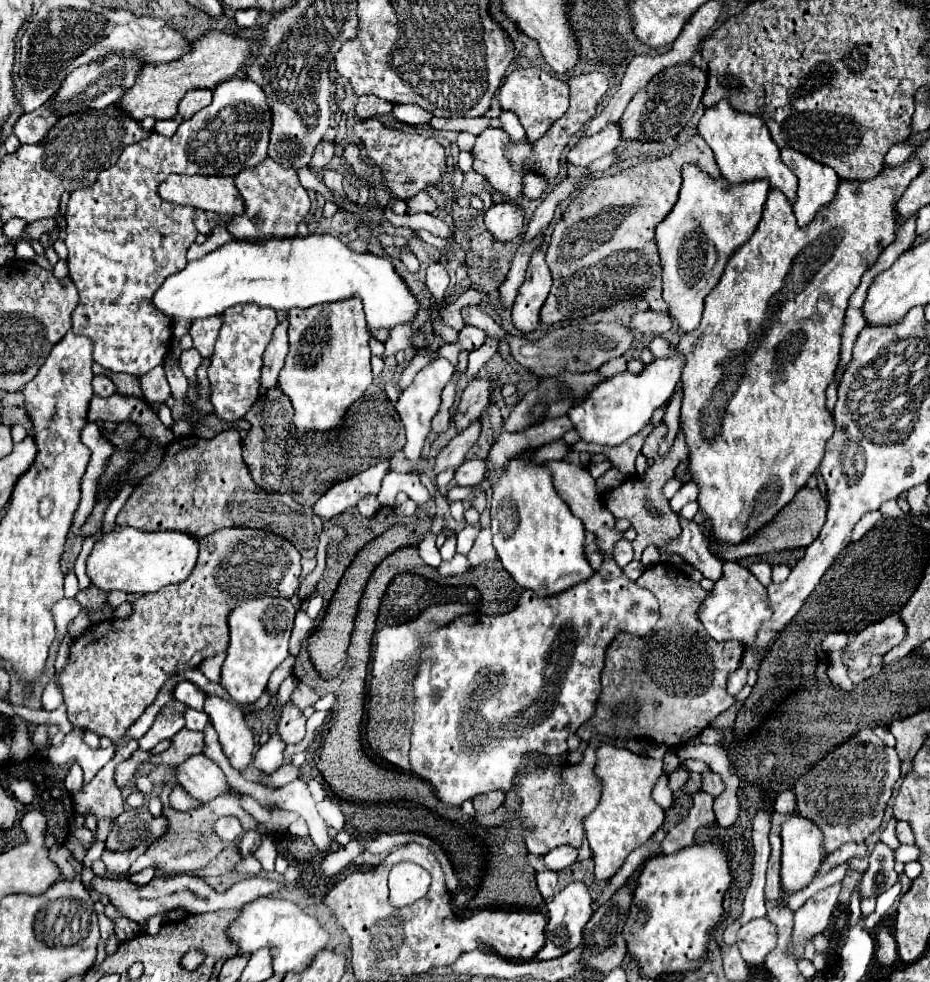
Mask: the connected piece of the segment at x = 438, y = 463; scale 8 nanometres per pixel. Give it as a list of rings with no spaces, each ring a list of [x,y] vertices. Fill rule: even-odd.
[[[475,420],[471,422],[469,428],[465,428],[461,434],[457,434],[441,452],[439,456],[435,458],[435,466],[433,466],[433,476],[439,476],[443,470],[447,468],[453,468],[457,470],[467,454],[471,452],[471,448],[475,446],[475,442],[479,440],[481,436],[481,420]]]

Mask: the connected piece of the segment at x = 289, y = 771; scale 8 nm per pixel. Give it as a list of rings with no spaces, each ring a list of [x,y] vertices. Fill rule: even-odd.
[[[281,766],[277,772],[273,772],[271,786],[279,788],[279,786],[285,786],[287,782],[293,782],[295,778],[297,778],[297,768],[295,766]]]

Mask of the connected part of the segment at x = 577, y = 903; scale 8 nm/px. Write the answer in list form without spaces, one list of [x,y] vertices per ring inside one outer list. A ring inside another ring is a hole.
[[[583,882],[567,884],[559,894],[555,894],[547,902],[547,916],[549,916],[547,942],[545,942],[545,948],[541,948],[541,952],[537,952],[535,960],[553,960],[557,956],[563,956],[565,952],[571,952],[573,948],[577,948],[583,942],[581,932],[593,914],[591,902],[593,902],[591,892],[589,892],[587,884],[583,884]]]

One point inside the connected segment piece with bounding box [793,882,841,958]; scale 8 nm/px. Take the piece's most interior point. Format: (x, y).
(813, 917)

